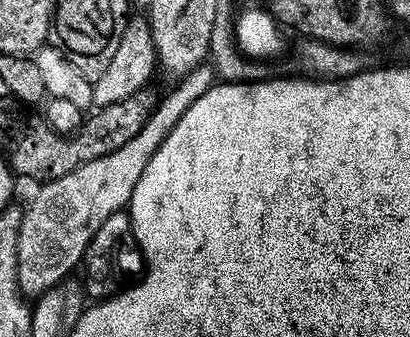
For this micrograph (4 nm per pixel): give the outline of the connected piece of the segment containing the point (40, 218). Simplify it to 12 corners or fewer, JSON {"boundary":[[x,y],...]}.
{"boundary":[[186,74],[117,152],[36,189],[17,236],[19,289],[84,261],[153,152],[217,78]]}

